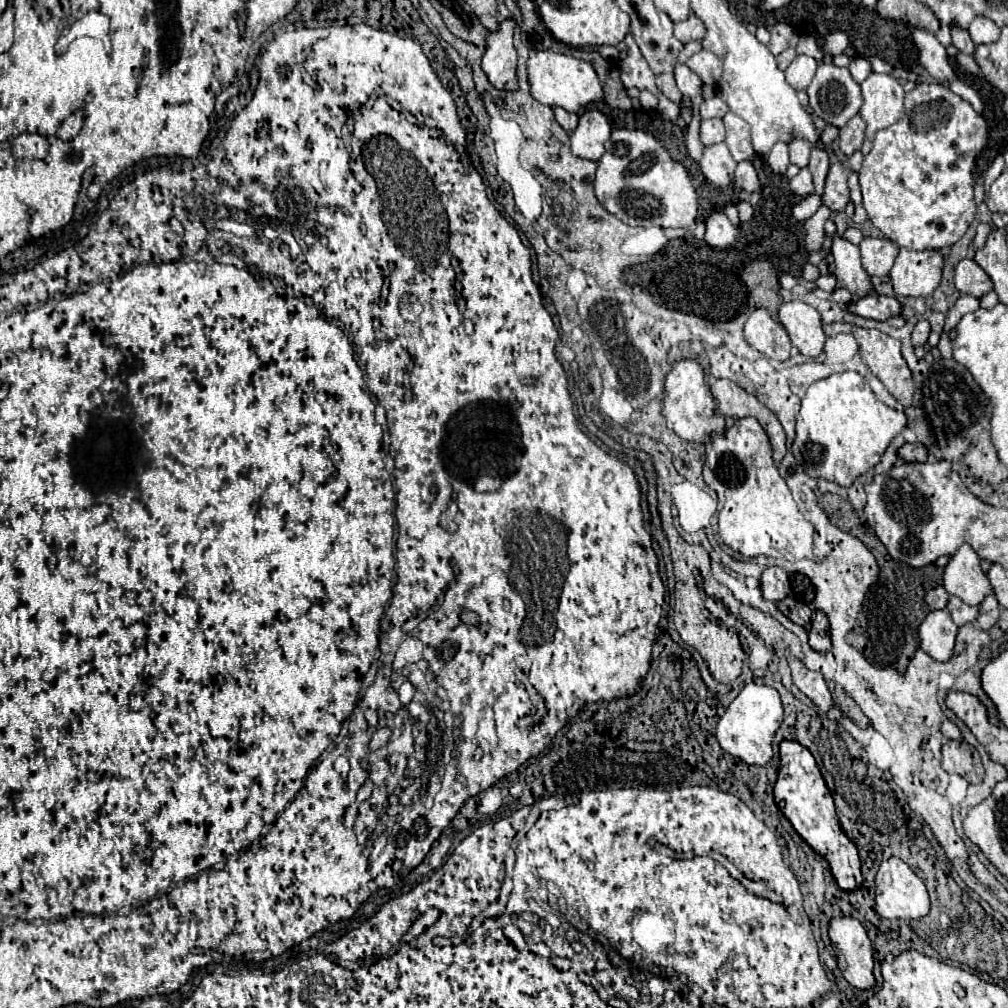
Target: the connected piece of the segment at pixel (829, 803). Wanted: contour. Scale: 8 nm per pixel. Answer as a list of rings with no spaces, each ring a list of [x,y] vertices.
[[[781,741],[781,765],[779,777],[775,783],[775,803],[783,811],[783,815],[791,821],[795,831],[819,853],[827,859],[837,885],[845,891],[853,891],[861,885],[861,863],[857,855],[855,843],[843,833],[833,797],[821,777],[821,771],[809,753],[807,747],[797,741]]]

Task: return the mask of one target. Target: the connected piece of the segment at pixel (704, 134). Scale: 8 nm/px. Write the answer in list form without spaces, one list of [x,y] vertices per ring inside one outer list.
[[[703,119],[701,121],[701,143],[713,145],[725,139],[725,127],[721,119]]]

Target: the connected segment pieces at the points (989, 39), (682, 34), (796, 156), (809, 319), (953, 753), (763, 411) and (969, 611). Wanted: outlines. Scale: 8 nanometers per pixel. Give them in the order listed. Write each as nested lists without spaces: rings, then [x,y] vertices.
[[[979,15],[971,21],[969,25],[969,33],[971,33],[971,39],[975,45],[981,45],[981,43],[993,43],[999,39],[999,33],[1001,29],[987,17]]]
[[[689,15],[687,21],[681,21],[681,23],[675,23],[675,37],[683,43],[689,43],[689,41],[695,41],[695,39],[703,39],[705,35],[705,27],[703,27],[703,21],[697,17],[697,15]]]
[[[795,139],[789,143],[791,163],[795,163],[797,167],[807,167],[809,153],[811,153],[811,143],[807,143],[805,139]]]
[[[803,301],[783,303],[779,309],[779,321],[787,329],[791,343],[805,357],[817,357],[825,345],[825,333],[821,329],[821,315],[815,307]]]
[[[963,739],[943,743],[943,763],[941,765],[947,773],[957,773],[965,777],[969,783],[981,783],[985,775],[977,749],[965,743]]]
[[[717,379],[711,385],[711,393],[717,399],[719,411],[729,417],[755,417],[767,431],[773,445],[773,461],[779,463],[785,457],[785,431],[779,419],[751,393],[729,379]]]
[[[951,597],[949,599],[949,605],[947,605],[953,621],[961,627],[965,623],[971,623],[979,617],[979,607],[971,607],[971,605],[965,605],[959,597]]]

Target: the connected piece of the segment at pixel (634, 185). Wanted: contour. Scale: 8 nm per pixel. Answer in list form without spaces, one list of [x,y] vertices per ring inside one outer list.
[[[615,129],[611,133],[611,139],[605,143],[605,153],[599,159],[597,177],[595,177],[595,195],[603,203],[603,207],[619,217],[623,223],[629,223],[631,227],[691,227],[697,217],[699,197],[697,191],[689,179],[689,173],[685,167],[669,157],[665,147],[649,133],[639,129]]]

